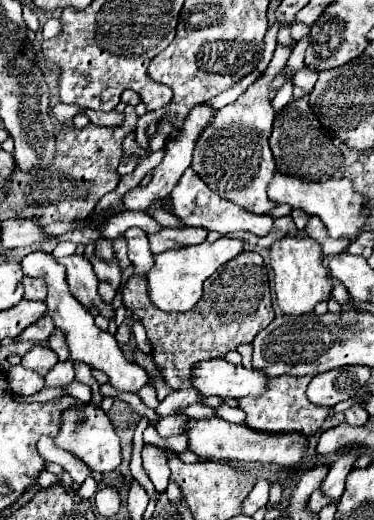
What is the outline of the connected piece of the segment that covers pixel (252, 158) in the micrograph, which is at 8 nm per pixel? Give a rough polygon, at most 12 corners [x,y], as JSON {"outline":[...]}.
{"outline":[[277,44],[267,70],[215,112],[191,166],[209,188],[253,214],[275,158],[269,84],[293,44]]}

